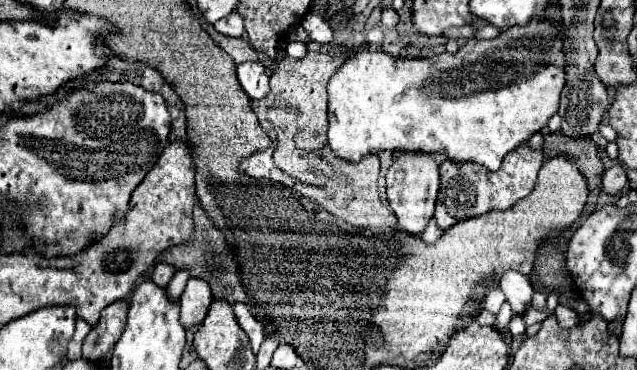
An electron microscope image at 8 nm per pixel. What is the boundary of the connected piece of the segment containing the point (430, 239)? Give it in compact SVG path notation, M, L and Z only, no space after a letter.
M430 221L430 223L428 223L428 227L426 227L426 233L422 233L422 235L420 235L420 239L422 239L424 243L434 243L440 235L442 235L442 229L438 229L438 223Z

